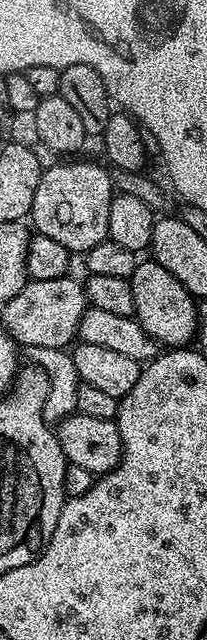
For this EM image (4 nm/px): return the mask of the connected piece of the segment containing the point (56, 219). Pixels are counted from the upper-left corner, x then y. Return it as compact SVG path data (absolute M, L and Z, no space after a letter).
M82 158L67 159L70 160L67 164L54 164L51 168L49 165L43 171L29 215L29 219L34 220L37 235L53 238L72 254L84 254L109 237L108 210L116 195L106 168L78 159Z

